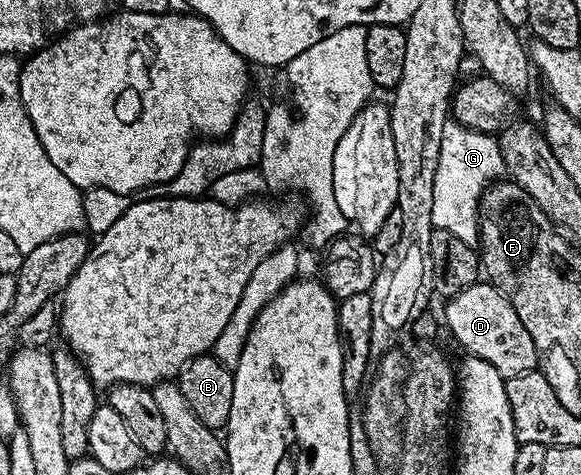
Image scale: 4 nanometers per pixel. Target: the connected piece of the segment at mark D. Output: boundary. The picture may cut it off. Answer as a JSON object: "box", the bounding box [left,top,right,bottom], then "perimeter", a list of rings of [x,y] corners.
{"box":[444,280,538,379],"perimeter":[[[479,280],[474,286],[463,288],[463,292],[448,299],[444,305],[444,329],[453,333],[454,340],[466,350],[466,355],[487,361],[504,379],[538,369],[535,340],[531,340],[531,332],[523,328],[523,320],[519,320],[515,308],[511,308],[509,301],[488,281]]]}

